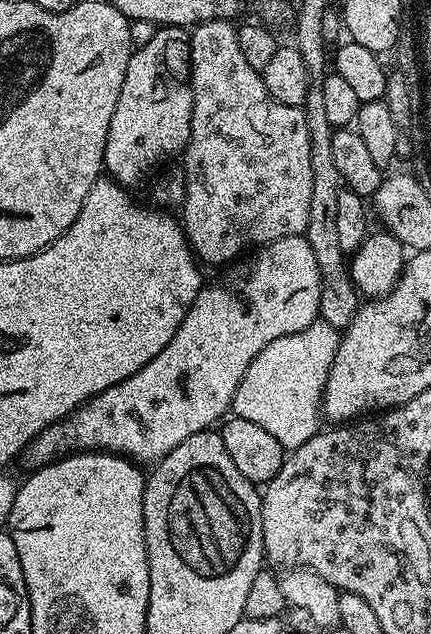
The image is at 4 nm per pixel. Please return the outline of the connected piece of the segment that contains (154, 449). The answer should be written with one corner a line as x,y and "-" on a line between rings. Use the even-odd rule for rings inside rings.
303,235
288,236
257,247
253,256
235,261
219,274
222,275
215,282
207,281
198,291
180,328
176,328
176,336
172,336
166,347
149,364
140,368
140,372
100,392
85,406
78,407
69,418
62,418
37,434
28,447
28,455
35,462
35,467
57,462
75,451
120,454
138,464
161,462
172,448
176,448
176,444
184,444
188,436
211,429
233,407
234,393
244,372
248,372
248,364
260,356
265,346
280,336
308,328
308,324
319,317
322,278
316,256

